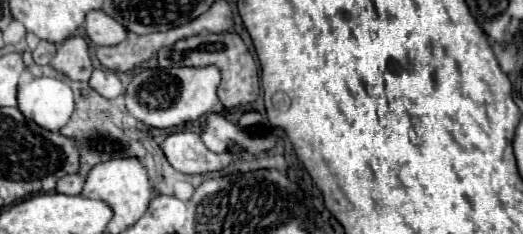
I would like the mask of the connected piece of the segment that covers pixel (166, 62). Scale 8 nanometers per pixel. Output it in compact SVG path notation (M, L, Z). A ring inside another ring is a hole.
M205 32L199 36L191 36L187 40L179 40L173 46L159 50L157 62L161 68L175 68L175 66L205 68L211 64L217 66L219 72L223 72L223 88L219 88L219 100L221 100L225 114L251 110L251 104L259 96L259 76L257 76L255 60L249 54L245 42L235 32L223 32L223 34Z

